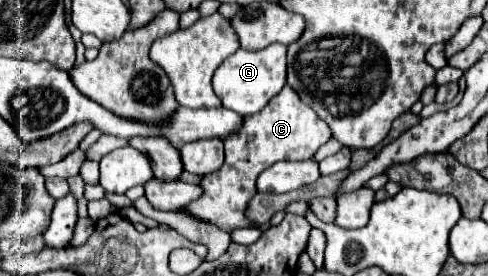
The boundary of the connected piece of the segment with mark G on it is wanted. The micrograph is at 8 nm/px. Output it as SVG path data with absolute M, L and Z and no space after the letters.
M270 44L268 48L256 52L240 48L236 54L228 56L214 72L212 86L224 108L234 110L240 116L260 112L270 102L270 98L286 86L286 46Z

